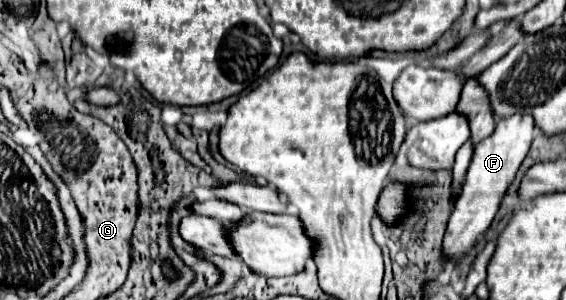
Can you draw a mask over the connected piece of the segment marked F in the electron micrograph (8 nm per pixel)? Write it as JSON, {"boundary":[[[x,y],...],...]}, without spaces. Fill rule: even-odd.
{"boundary":[[[511,116],[507,120],[497,120],[495,132],[487,136],[487,140],[481,140],[475,146],[461,196],[455,202],[455,208],[443,238],[443,252],[451,262],[455,262],[459,256],[471,250],[477,242],[477,236],[487,232],[487,228],[491,226],[491,220],[499,208],[503,192],[507,190],[519,164],[529,152],[533,130],[535,130],[535,120],[531,120],[531,116]]]}

